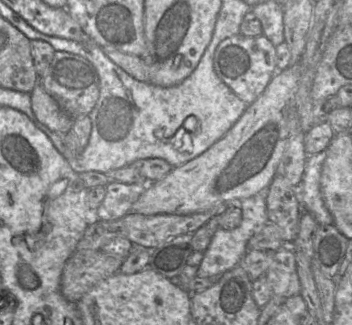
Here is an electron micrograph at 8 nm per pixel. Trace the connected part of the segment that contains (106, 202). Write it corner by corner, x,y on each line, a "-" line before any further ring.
111,181
106,186
106,196
93,213
93,218
103,221
120,219
132,211
133,204
146,190
147,184
124,184

